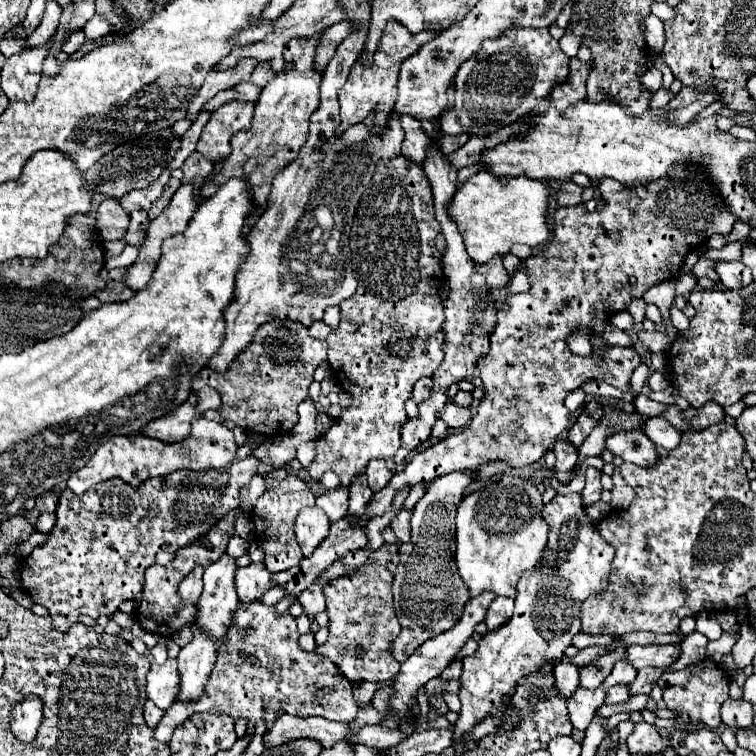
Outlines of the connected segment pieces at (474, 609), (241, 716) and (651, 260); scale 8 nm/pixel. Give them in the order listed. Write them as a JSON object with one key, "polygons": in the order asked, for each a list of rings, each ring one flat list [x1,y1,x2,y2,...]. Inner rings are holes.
{"polygons":[[[483,592,483,594,475,596,475,598,471,598,471,600,467,602,467,608,463,608,463,616,457,620,455,628,449,628,447,632,443,632,443,634,439,634,439,636,435,636,435,638,431,638,431,640,425,640,425,642,421,644,421,648,417,648,417,650,411,654,411,658,401,664,401,670,399,670,399,674,395,676,395,682,393,682,395,694,393,694,393,698,391,698,391,710,399,712,399,714,405,714,407,708,415,702,417,688,421,688,427,680,439,676,439,672,449,666,449,662,455,658,455,654,461,650,461,646,463,646,463,644,471,638,471,634,475,632,475,626,485,620,487,606,491,604,493,598,495,598,495,594,491,594,491,592]],[[261,600,239,602,239,608,231,618,231,626,223,636,223,644,219,644,217,660,203,696,199,702,189,706,171,704,155,728,155,738,169,744,173,730,187,716,203,710,219,710,229,714,233,720,247,720,255,724,265,722,267,726,277,720,279,710,303,718,323,716,339,722,355,720,359,708,351,692,351,682,343,680,339,668,331,660,303,652,297,640,297,618,289,612,281,614,275,606,267,606],[315,690,327,692,327,696,323,700,315,700]],[[681,168,671,174,669,182,655,182,649,184,649,188,633,188,633,190,621,188,621,184,615,180,601,180,599,190,601,190,601,200,595,212,587,212,583,204,559,208,551,222,553,236,547,242,547,246,539,254,523,260,531,288,525,294,511,296,497,312,495,332,491,332,489,338,489,352,487,356,481,356,477,364,479,378,483,380,485,386,485,398,479,402,477,414,461,432,449,434,437,444,415,454,413,460,407,466,403,466,401,472,395,472,389,484,379,492,375,492,371,504,367,504,367,512,363,514,367,520,389,512,395,496,405,486,427,484,455,470,469,470,469,468,475,470,483,462,495,458,507,460,513,468,537,462,571,424,571,412,563,404,565,396,581,388,591,378,603,380,619,388,621,392,637,396,637,392,633,392,629,384,629,378,633,370,641,364,641,358,633,348,607,346,601,340,603,324,615,312,627,310,633,296,643,296,643,292,657,282,677,278,685,262,685,256,697,246,701,246,713,234,723,234,723,236,729,234,737,218,725,210,715,188,711,188,709,180,699,176,697,170,693,174,693,170,687,172],[631,276,635,276,637,280,635,286,629,284],[579,326,585,326,591,332,593,352,585,358,571,354,565,346,567,334,575,332]]]}

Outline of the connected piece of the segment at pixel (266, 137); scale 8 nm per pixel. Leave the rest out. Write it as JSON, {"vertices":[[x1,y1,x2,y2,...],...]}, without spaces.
{"vertices":[[295,38,287,44,285,62,293,64,291,70,281,70,275,74,273,82,269,82,259,96,255,106,255,114,251,120,251,130,237,132,231,138,231,156,223,162,223,170,215,174,215,182,223,184,231,176,243,176,243,164,249,158,255,158,259,164,249,174,251,194,259,212,265,210,267,198,271,194,273,178,287,166,291,160,297,158,301,146,307,140,309,130,309,116,319,108,319,84,321,84,321,70,315,68,315,52,317,52,317,38]]}

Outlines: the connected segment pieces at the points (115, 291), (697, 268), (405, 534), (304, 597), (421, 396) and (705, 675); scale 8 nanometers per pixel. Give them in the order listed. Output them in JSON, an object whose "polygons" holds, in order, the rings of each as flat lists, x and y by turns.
{"polygons":[[[127,268,109,270,109,278,107,278,105,290,101,290,95,296,101,302,123,302,123,300,129,300,131,296,135,296,135,290,125,284,125,272,127,272]],[[699,260,693,268,691,268,691,272,689,274,693,274,697,280,699,278,703,278,703,276,707,276,707,278,711,278,713,282,719,282,719,276,717,276,717,272,715,272,715,268,713,268,713,260]],[[401,510,401,512,391,520,391,530,397,534,397,538,399,538,401,542,409,542,409,538,411,538,409,518,411,518,411,512]],[[315,580,315,584,311,584,311,588,307,588,307,590,299,596,299,602,303,604,307,616,315,616,317,612,325,610,323,584,327,584,327,580]],[[421,378,415,386,413,386,413,400,419,404,423,400,427,400,427,396,431,396,431,388,433,388,433,378]],[[703,670,693,676,687,686,669,686,663,690,663,702,675,710,683,720,701,720,705,724,719,724,719,708,729,700,729,674]]]}

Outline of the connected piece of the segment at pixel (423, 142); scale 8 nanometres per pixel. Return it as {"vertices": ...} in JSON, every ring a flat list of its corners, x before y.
{"vertices":[[403,116,401,126,405,130,405,142,401,154,415,164,423,164,427,160,427,150,433,148,431,138,423,132,419,120,415,120,413,116]]}

